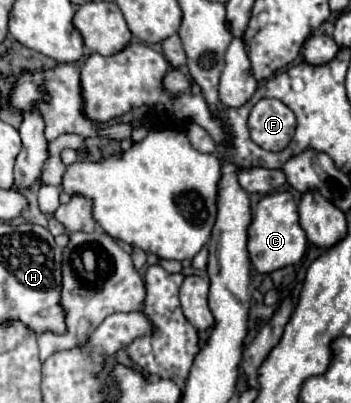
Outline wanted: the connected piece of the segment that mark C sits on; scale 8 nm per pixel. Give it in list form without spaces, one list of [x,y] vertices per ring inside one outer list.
[[[274,191],[264,195],[256,209],[254,221],[248,229],[250,261],[260,273],[272,273],[286,265],[296,265],[306,253],[306,233],[298,223],[298,207],[294,195],[288,191]]]

